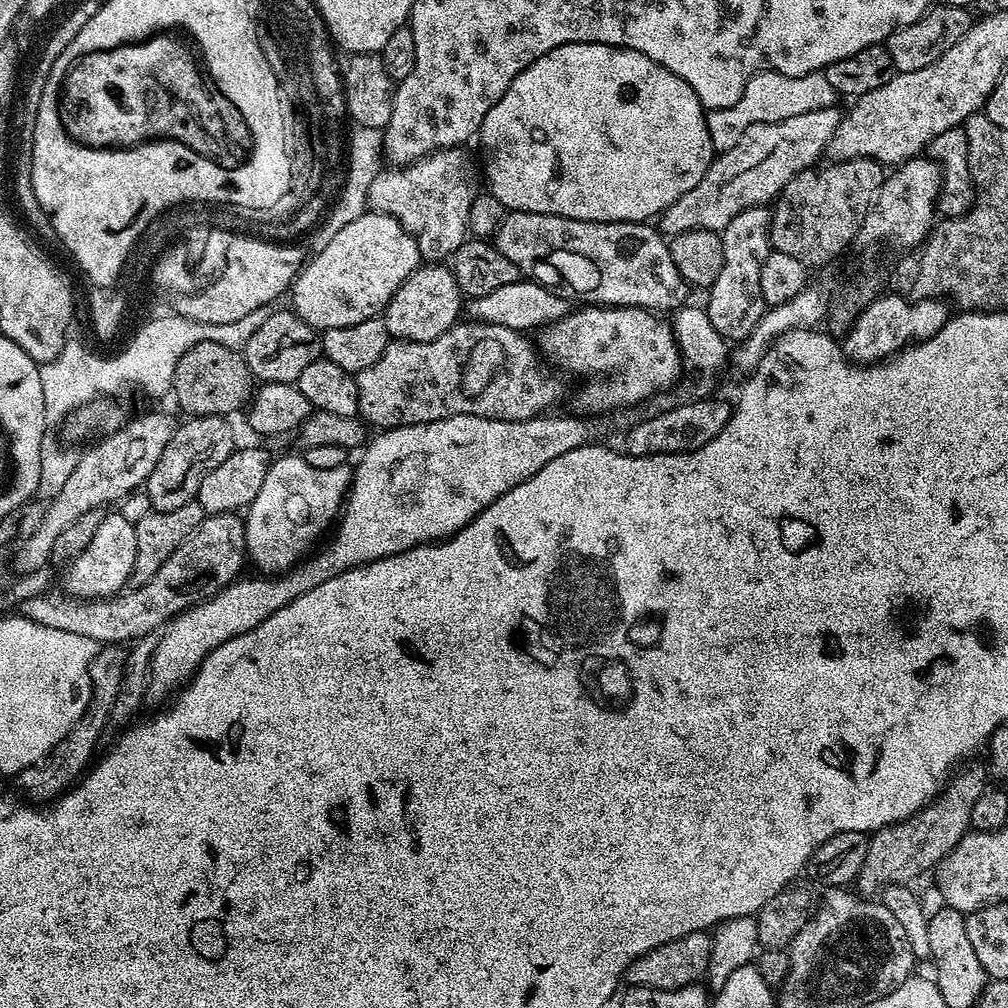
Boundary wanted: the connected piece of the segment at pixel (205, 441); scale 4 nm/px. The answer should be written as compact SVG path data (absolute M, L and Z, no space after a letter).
M194 416L185 421L185 424L181 423L177 427L170 442L166 442L166 450L162 450L162 458L158 458L158 466L154 466L154 470L150 470L146 481L148 500L152 503L149 505L158 512L178 510L178 506L186 506L186 502L195 500L198 486L202 486L202 478L206 474L210 474L210 470L214 470L214 466L218 466L218 462L226 462L226 458L230 458L230 454L238 447L236 436L232 433L231 426L228 425L229 421L223 416Z

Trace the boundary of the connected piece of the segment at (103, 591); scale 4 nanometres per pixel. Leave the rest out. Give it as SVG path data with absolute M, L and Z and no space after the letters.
M105 515L98 534L90 538L90 546L82 550L71 561L64 576L63 591L77 600L102 600L125 591L130 574L134 570L134 546L136 545L136 525L124 516Z

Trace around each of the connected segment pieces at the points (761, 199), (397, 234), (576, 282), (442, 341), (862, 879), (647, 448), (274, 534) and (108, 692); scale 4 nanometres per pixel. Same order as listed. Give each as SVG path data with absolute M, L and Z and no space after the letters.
M839 107L819 108L782 122L751 124L730 150L719 153L694 190L682 194L658 217L658 228L671 238L686 230L723 232L742 210L758 208L775 201L780 192L804 168L811 168L828 149L842 117Z
M365 210L358 218L354 218L350 226L342 226L342 230L338 230L338 234L334 234L334 238L330 238L330 242L326 242L319 251L313 260L311 257L296 273L290 289L291 311L317 330L334 326L354 326L358 322L380 316L390 298L394 298L394 294L402 286L402 282L406 282L410 273L422 264L416 239L390 214L371 210Z
M509 211L502 226L498 226L494 243L527 279L546 285L572 302L580 300L576 302L614 308L646 308L657 314L671 314L690 300L690 286L682 274L678 274L674 258L670 258L668 240L648 222L586 222L550 214Z
M483 322L464 323L456 323L430 342L392 340L374 366L355 373L360 419L383 430L458 414L529 420L555 409L564 384L525 333Z
M983 763L971 764L961 767L941 788L939 796L922 811L868 836L866 862L862 862L862 870L854 881L855 891L859 895L872 898L889 886L911 885L911 880L918 879L923 872L931 873L937 864L952 853L954 846L970 830L972 807L986 791L984 780L989 779Z
M717 398L695 400L689 404L678 406L674 410L666 410L657 416L647 416L639 420L634 426L617 431L611 437L611 447L624 456L646 458L654 454L678 454L679 452L693 452L706 442L718 438L718 434L726 426L732 416L733 405Z
M295 455L284 456L281 460L273 459L269 463L268 473L262 482L262 490L258 490L258 498L254 498L254 502L248 505L246 515L243 517L247 559L251 563L253 560L264 574L280 574L295 565L305 555L303 552L328 527L329 529L333 527L352 487L353 469L348 464L334 466L334 470L317 470L314 466L310 466L310 462L304 460L303 455Z
M104 646L99 649L89 666L90 684L92 696L88 699L88 706L84 716L70 730L58 746L41 764L35 764L32 768L22 770L18 777L18 783L24 787L24 792L32 802L51 802L57 796L63 795L85 772L88 771L93 761L96 750L96 742L100 738L104 727L109 727L114 708L114 698L118 698L118 690L122 686L122 674L124 673L124 661L126 652L120 646Z

